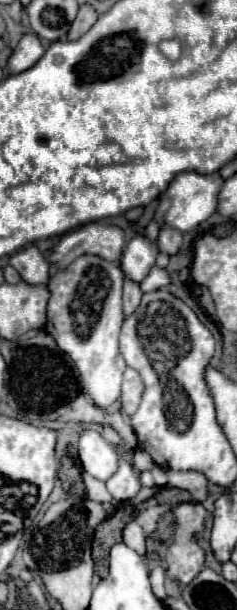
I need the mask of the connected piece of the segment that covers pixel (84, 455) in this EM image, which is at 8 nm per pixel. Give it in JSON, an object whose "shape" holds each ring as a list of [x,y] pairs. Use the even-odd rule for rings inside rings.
{"shape":[[[83,429],[79,439],[79,453],[85,471],[89,471],[99,481],[107,481],[119,467],[115,447],[93,429]]]}

